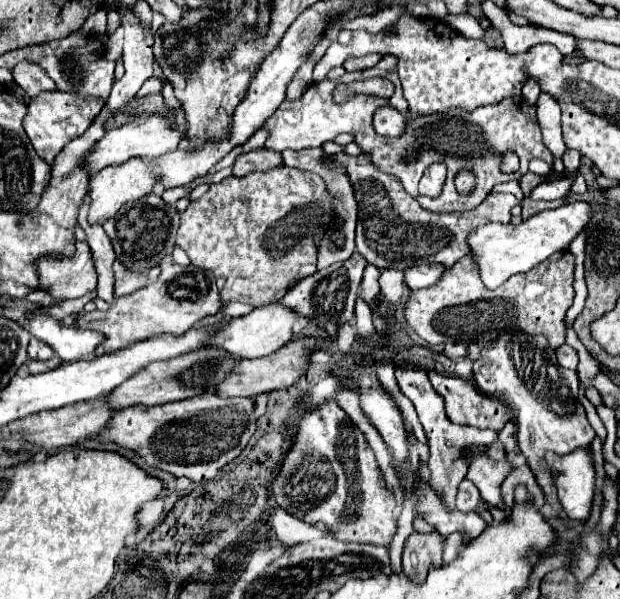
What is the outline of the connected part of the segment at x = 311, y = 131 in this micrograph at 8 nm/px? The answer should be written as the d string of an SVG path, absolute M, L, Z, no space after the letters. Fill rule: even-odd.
M384 55L384 57L382 57L382 59L380 59L380 61L378 61L378 63L374 65L374 67L370 67L370 69L364 69L364 71L358 71L358 72L357 71L346 72L346 75L344 75L344 77L340 77L340 79L337 79L337 80L324 79L324 81L312 83L312 85L310 85L310 87L308 87L308 89L304 91L304 95L302 95L300 99L296 99L296 101L288 101L288 99L286 99L286 101L284 101L284 103L280 105L280 109L276 109L276 113L274 113L274 115L272 115L272 117L270 117L268 121L266 121L266 125L264 125L264 129L268 129L268 131L270 131L270 137L266 139L266 143L264 143L264 145L266 145L268 149L272 149L272 151L284 151L284 149L294 149L294 151L298 151L298 149L306 149L306 147L320 147L320 145L322 145L324 141L332 141L332 139L334 139L336 135L340 135L340 133L350 133L350 135L354 135L354 143L356 143L356 145L360 147L360 151L362 151L362 155L368 155L368 157L372 159L372 163L374 163L374 165L376 165L376 167L378 167L380 171L384 171L384 173L392 173L392 175L396 175L396 177L398 177L400 181L402 181L402 185L404 185L404 189L406 189L406 191L408 191L408 193L410 193L410 195L412 195L412 197L414 197L414 199L416 199L416 201L418 201L420 205L424 205L424 209L428 209L428 211L444 211L444 213L448 213L448 211L468 211L468 209L476 209L476 205L480 205L480 203L484 201L484 197L486 197L486 195L488 195L488 193L492 191L492 187L494 187L494 185L498 185L498 183L504 183L504 181L512 181L512 179L520 179L520 177L522 177L524 173L528 173L528 163L530 163L532 159L542 159L542 161L546 161L548 165L552 165L552 161L554 161L554 157L552 157L552 153L550 153L550 149L548 149L548 147L544 145L544 141L542 141L542 127L540 127L540 123L538 123L538 117L536 117L536 107L534 107L534 105L530 105L530 103L528 103L528 101L524 99L524 95L514 95L514 97L506 97L506 99L502 99L502 101L498 101L498 103L494 103L494 105L484 105L484 107L478 107L478 109L474 109L474 111L466 111L466 109L462 111L460 107L454 107L454 109L448 109L446 113L432 113L432 115L418 115L418 117L408 117L408 103L406 99L404 99L403 97L401 82L398 77L397 68L396 68L397 63L398 63L398 59L396 59L396 57L392 57L392 55ZM368 77L388 77L388 79L390 79L390 81L392 81L392 83L396 85L396 91L394 91L394 95L392 95L390 99L378 99L378 97L354 97L354 99L350 99L350 101L348 101L348 103L344 103L344 105L338 105L338 103L334 103L334 101L332 101L332 93L330 93L330 91L332 91L332 89L334 89L334 87L336 87L338 83L350 83L350 81L358 81L358 79L368 79ZM384 105L392 105L392 107L394 107L396 111L400 111L402 115L406 115L406 117L408 117L408 119L406 119L406 131L404 131L402 135L398 135L398 137L382 137L382 135L376 135L376 133L374 133L374 127L372 127L372 115L374 115L374 111L376 111L376 109L380 109L380 107L384 107ZM508 151L510 151L510 153L516 153L516 155L518 155L518 159L520 159L520 169L518 169L516 173L510 173L510 175L508 175L508 173L502 173L502 169L500 169L500 165L502 165L502 155L504 155L504 153L508 153ZM432 163L446 163L446 169L448 169L448 179L446 179L446 185L444 185L444 189L442 189L442 193L440 193L440 197L438 197L438 199L428 199L428 197L424 197L424 195L420 195L420 193L418 193L418 181L420 181L420 177L422 177L422 173L424 173L424 169L426 169L426 167L430 167ZM460 171L472 171L472 173L476 175L476 189L472 189L470 193L458 193L458 189L456 189L456 185L454 185L454 177L456 177L456 175L458 175Z

